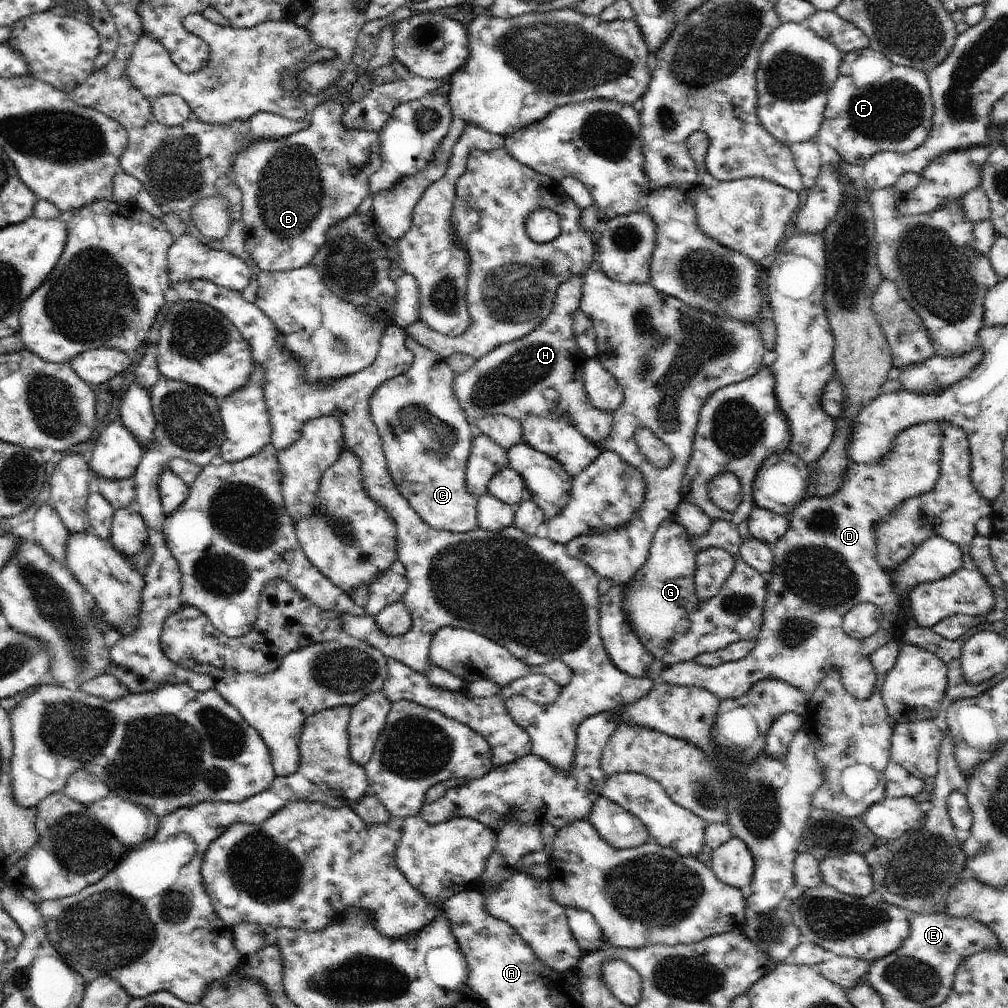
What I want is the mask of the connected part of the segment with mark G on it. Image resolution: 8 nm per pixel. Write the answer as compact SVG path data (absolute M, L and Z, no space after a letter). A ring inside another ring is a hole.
M674 513L670 514L658 526L644 566L626 584L622 606L638 640L666 667L691 661L700 654L726 648L741 640L756 639L762 628L769 583L767 576L742 560L742 536L734 522L714 520L710 530L696 538L690 536L676 518ZM712 547L728 550L736 564L720 592L710 602L700 602L694 588L697 556Z

